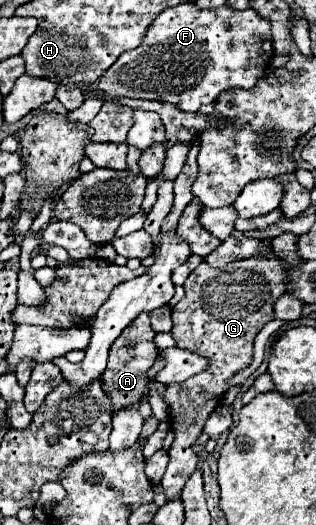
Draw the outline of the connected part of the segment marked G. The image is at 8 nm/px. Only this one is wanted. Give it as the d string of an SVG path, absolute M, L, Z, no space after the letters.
M274 252L268 256L252 256L240 262L232 262L224 268L212 268L206 260L202 260L200 266L186 278L186 296L172 308L174 326L170 334L180 348L210 356L210 366L208 370L188 378L184 384L166 386L164 392L164 400L170 408L170 424L176 432L176 440L168 448L170 462L160 480L168 500L180 498L186 480L196 470L198 456L192 444L202 434L204 422L228 390L228 378L252 362L254 338L262 326L272 320L272 306L286 292L284 280L284 264Z

